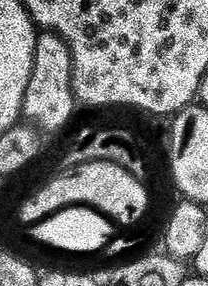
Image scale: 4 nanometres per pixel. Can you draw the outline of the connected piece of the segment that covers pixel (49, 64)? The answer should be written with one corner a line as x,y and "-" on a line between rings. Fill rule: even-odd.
37,33
32,75
24,97
23,121
31,124
37,131
45,130
48,134
56,134
75,116
76,109
78,103
72,87
70,48
54,33

